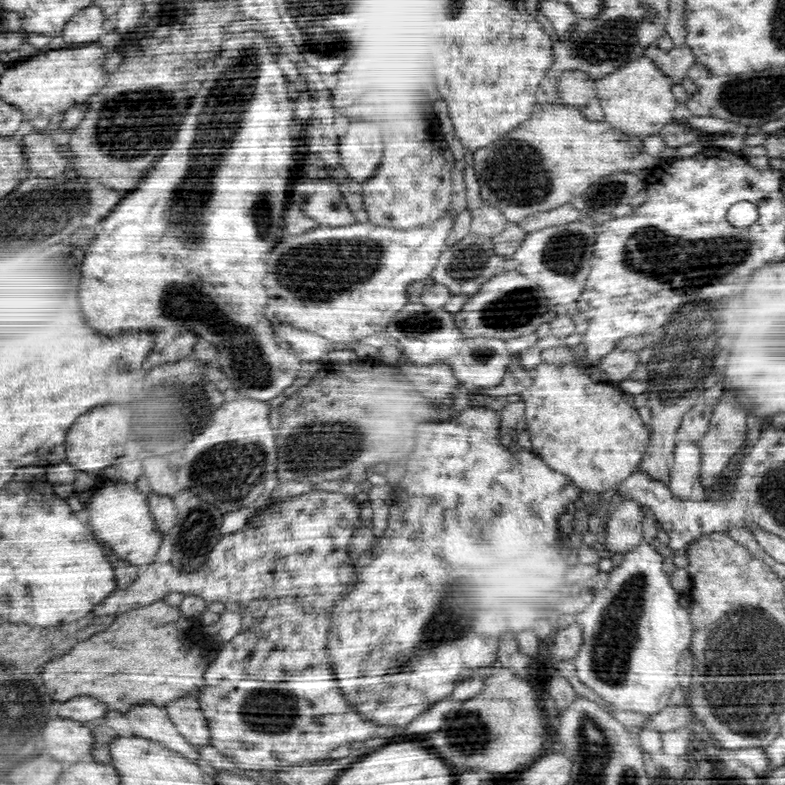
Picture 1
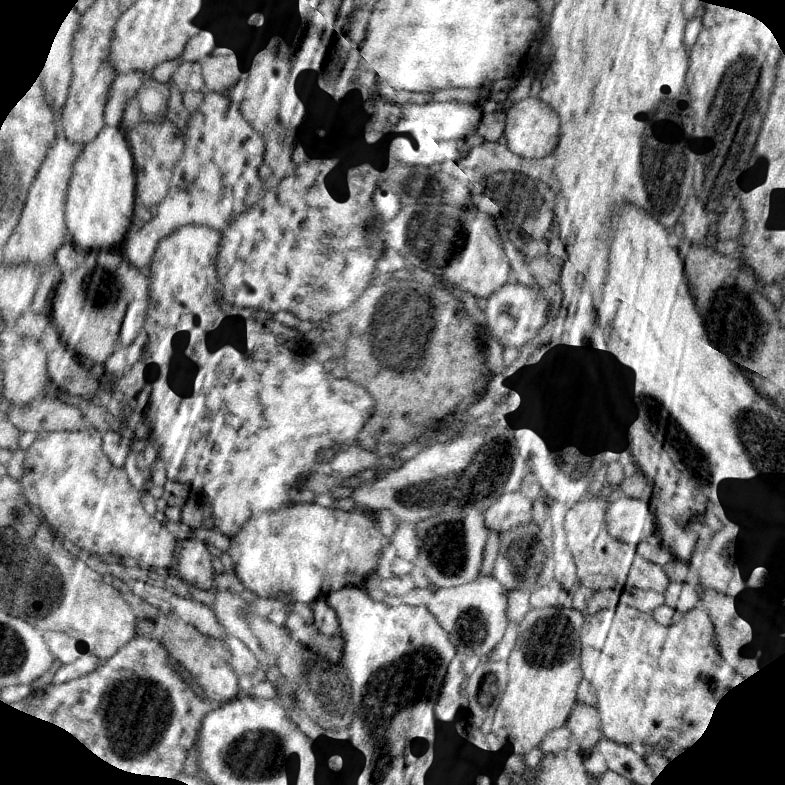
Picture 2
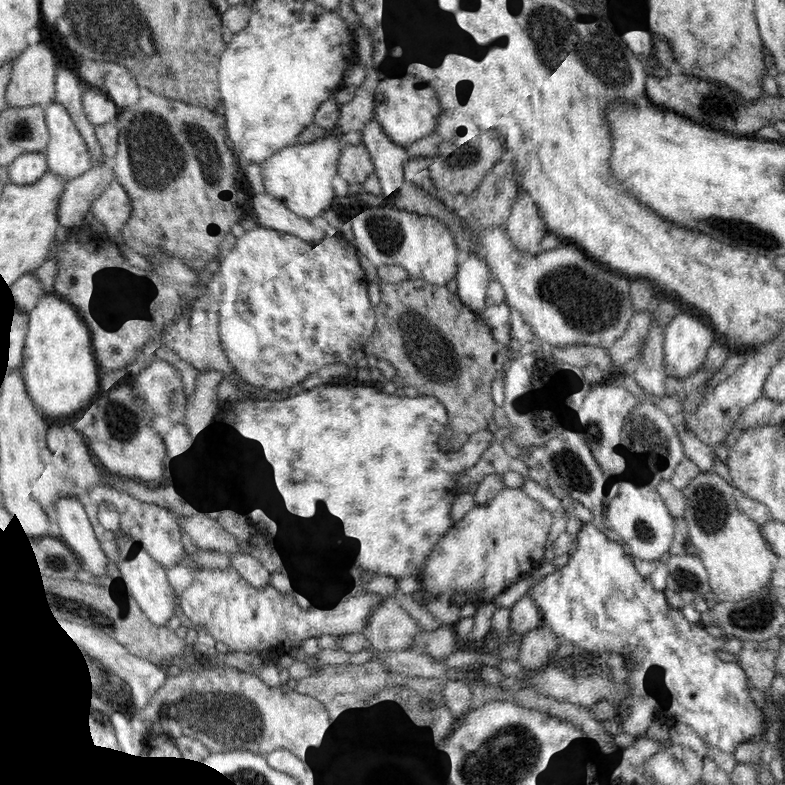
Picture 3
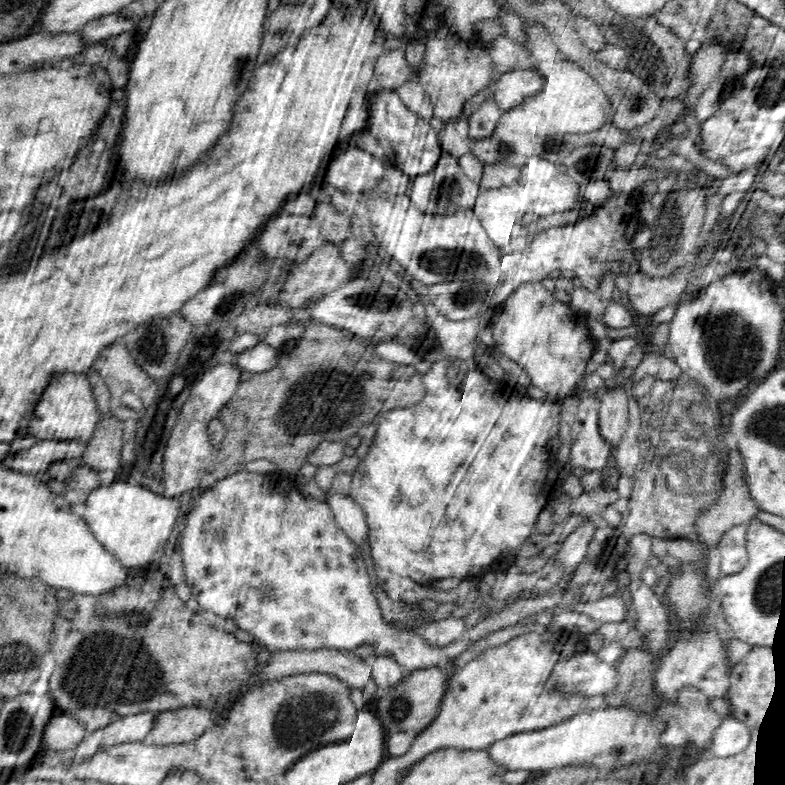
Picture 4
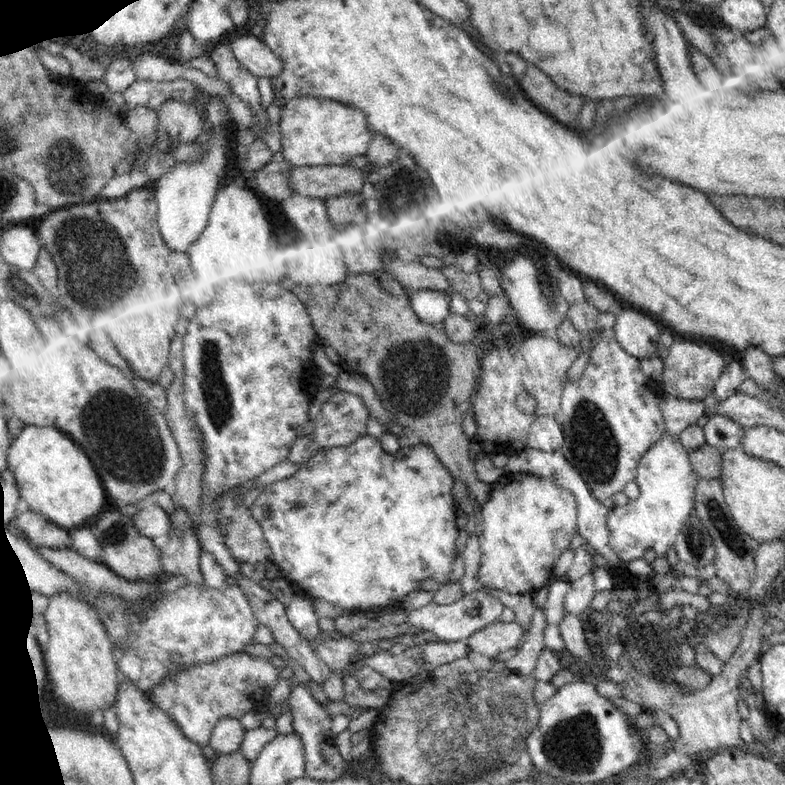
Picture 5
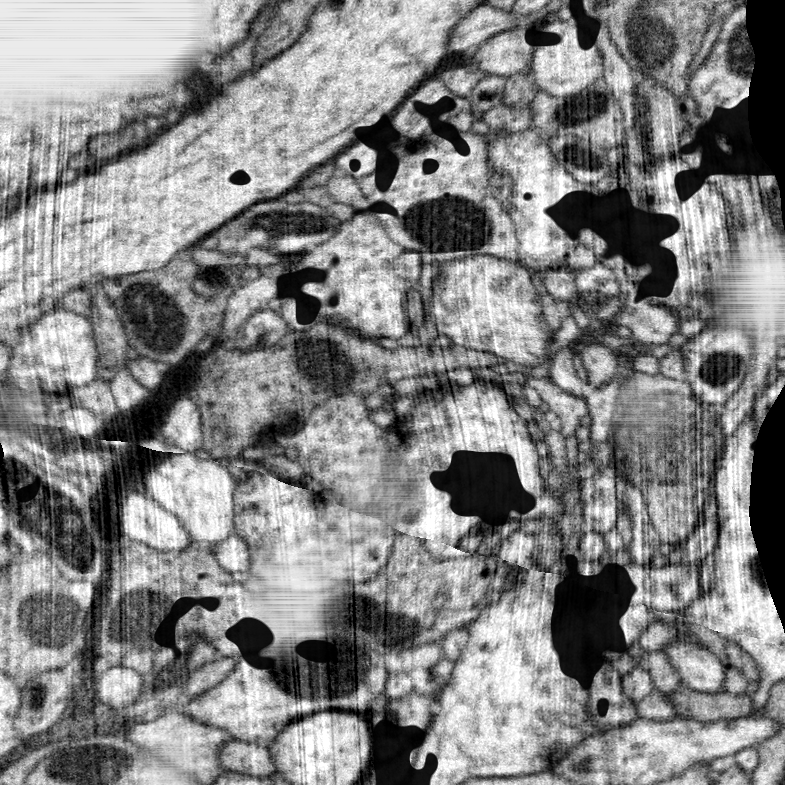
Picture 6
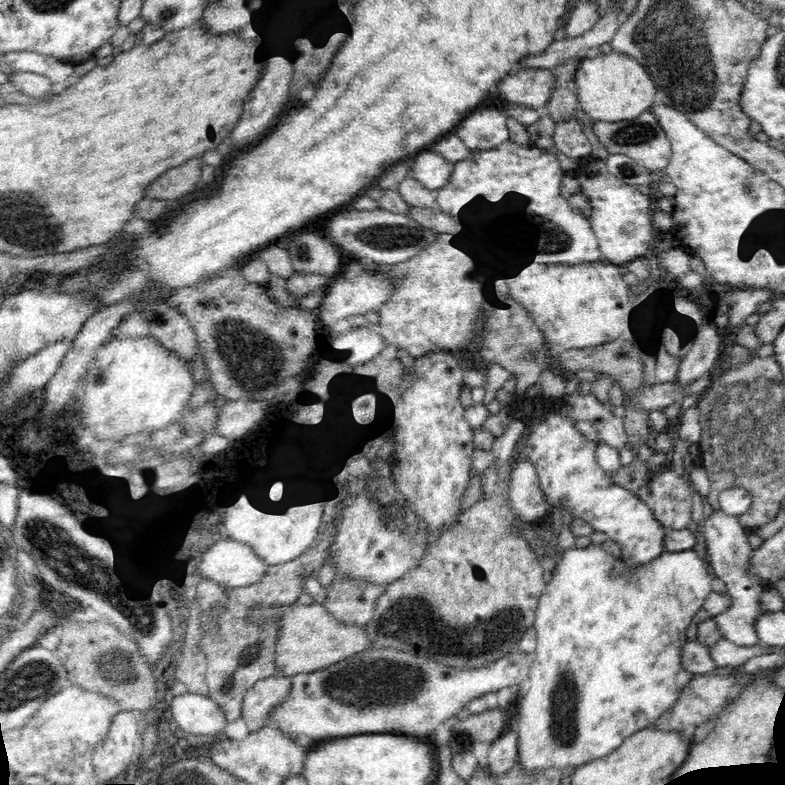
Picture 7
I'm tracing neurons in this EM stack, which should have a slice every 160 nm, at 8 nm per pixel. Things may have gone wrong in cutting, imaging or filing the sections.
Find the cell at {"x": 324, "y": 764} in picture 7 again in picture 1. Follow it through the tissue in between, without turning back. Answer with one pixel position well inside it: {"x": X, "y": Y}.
{"x": 399, "y": 781}

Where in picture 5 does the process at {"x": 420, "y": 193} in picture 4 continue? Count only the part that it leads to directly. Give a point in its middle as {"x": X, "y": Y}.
{"x": 678, "y": 414}

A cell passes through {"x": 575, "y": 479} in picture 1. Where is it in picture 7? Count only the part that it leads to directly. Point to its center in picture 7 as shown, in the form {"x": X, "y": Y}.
{"x": 581, "y": 306}

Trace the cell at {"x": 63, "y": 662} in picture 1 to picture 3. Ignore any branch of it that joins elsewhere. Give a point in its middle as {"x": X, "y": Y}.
{"x": 179, "y": 172}

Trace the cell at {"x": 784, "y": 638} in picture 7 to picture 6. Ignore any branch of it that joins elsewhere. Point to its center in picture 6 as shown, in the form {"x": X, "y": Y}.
{"x": 699, "y": 669}

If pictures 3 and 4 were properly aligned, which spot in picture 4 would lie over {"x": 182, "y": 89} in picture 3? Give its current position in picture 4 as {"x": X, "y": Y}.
{"x": 26, "y": 641}

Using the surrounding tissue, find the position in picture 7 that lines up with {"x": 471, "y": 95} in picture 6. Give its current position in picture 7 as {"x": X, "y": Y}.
{"x": 517, "y": 125}

